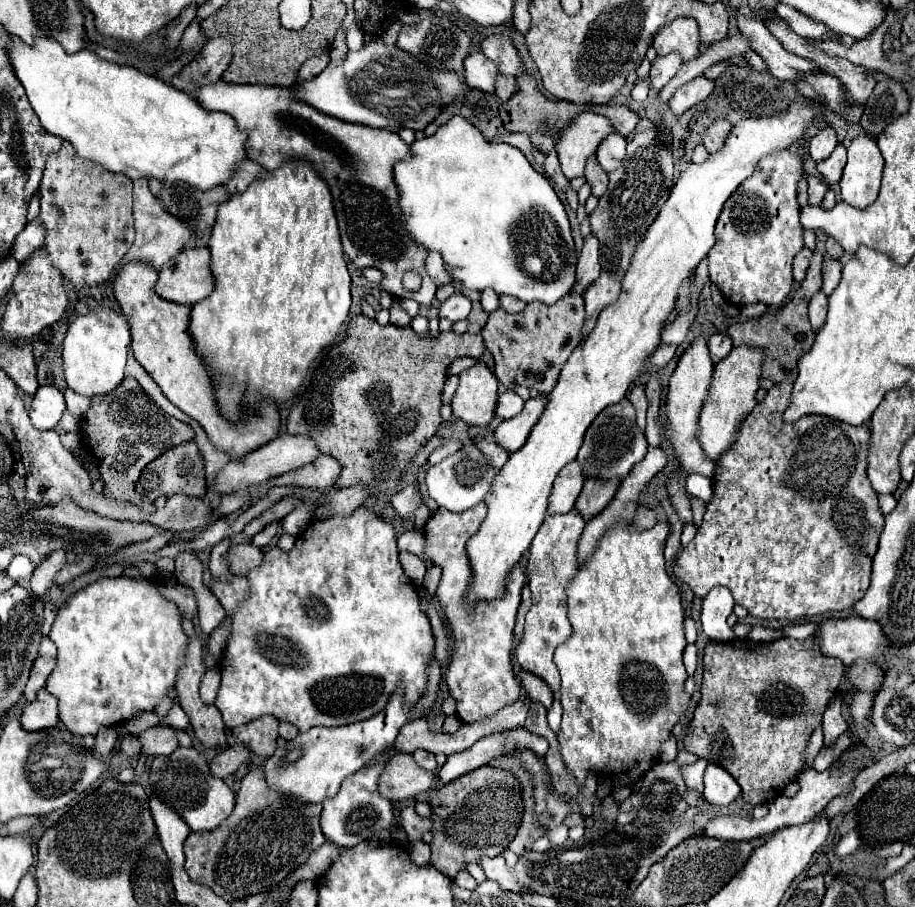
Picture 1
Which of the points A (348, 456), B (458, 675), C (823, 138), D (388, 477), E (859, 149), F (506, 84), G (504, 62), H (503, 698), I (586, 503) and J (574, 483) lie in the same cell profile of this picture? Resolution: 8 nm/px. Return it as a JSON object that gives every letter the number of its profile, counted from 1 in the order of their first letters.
{"A":1,"B":2,"C":3,"D":1,"E":4,"F":5,"G":6,"H":2,"I":7,"J":8}

